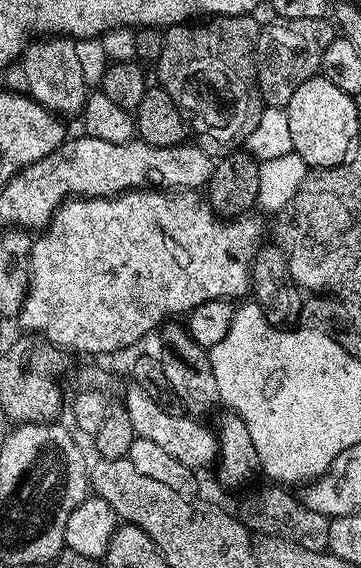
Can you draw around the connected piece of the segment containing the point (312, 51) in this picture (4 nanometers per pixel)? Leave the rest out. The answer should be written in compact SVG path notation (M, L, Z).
M327 19L276 23L280 24L265 23L260 30L256 43L256 84L265 105L287 109L294 90L319 73L322 54L326 54L326 46L330 46L338 32Z

